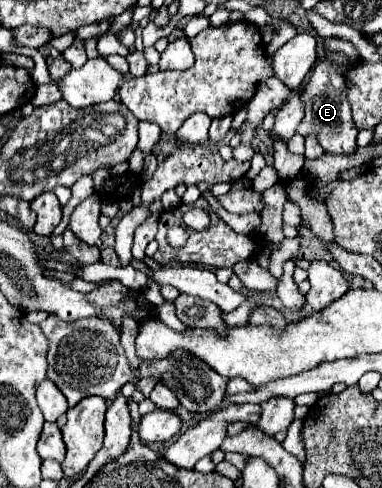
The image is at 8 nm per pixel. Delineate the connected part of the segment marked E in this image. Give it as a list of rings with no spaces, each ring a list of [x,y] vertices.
[[[322,57],[314,65],[310,83],[304,89],[304,103],[306,103],[306,115],[304,121],[296,127],[298,133],[300,135],[318,133],[320,145],[324,147],[326,153],[354,153],[358,129],[352,125],[350,105],[344,97],[344,73],[340,67],[334,65],[332,59]]]

